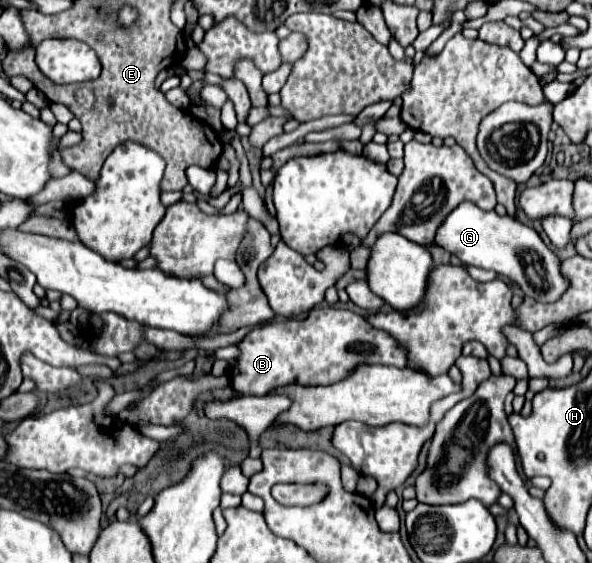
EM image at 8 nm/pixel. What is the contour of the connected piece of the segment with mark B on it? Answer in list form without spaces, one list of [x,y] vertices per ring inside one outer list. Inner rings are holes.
[[[322,306],[322,308],[312,308],[306,318],[276,318],[276,322],[268,322],[266,326],[254,328],[248,332],[240,342],[240,358],[232,366],[232,388],[244,396],[266,396],[272,388],[278,386],[288,386],[288,384],[302,384],[302,386],[316,386],[316,384],[332,384],[348,376],[356,364],[386,364],[386,366],[396,366],[396,368],[406,368],[408,366],[408,356],[406,348],[394,340],[384,330],[378,330],[366,320],[350,310],[344,308],[332,308],[332,306]]]

